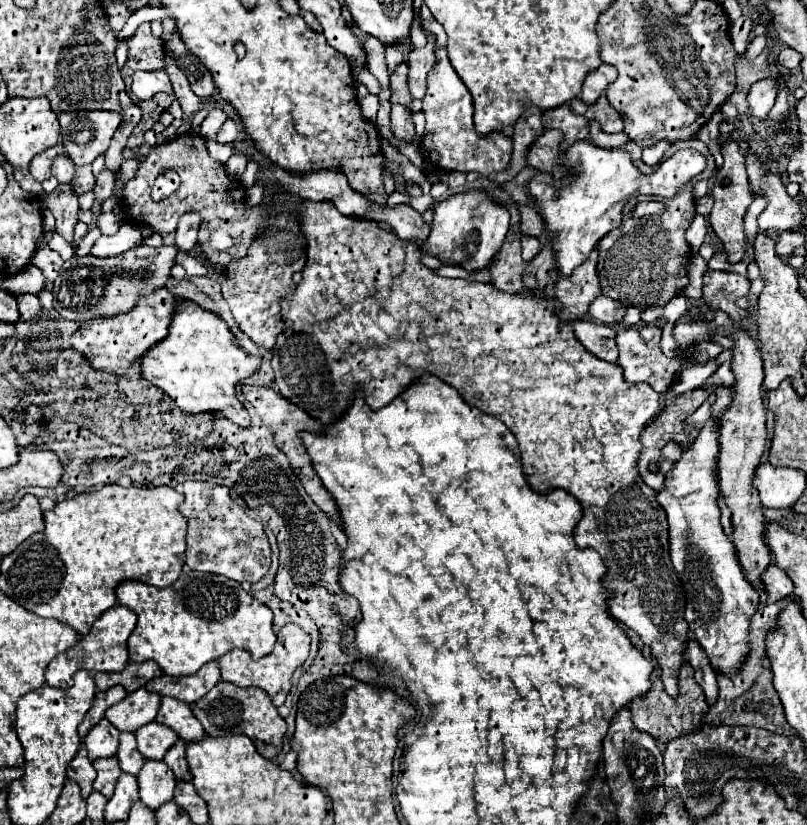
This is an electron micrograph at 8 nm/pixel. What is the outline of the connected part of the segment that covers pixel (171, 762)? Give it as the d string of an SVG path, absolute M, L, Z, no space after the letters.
M178 739L176 745L166 753L164 763L174 771L178 781L190 781L190 771L186 763L186 743L182 739Z

